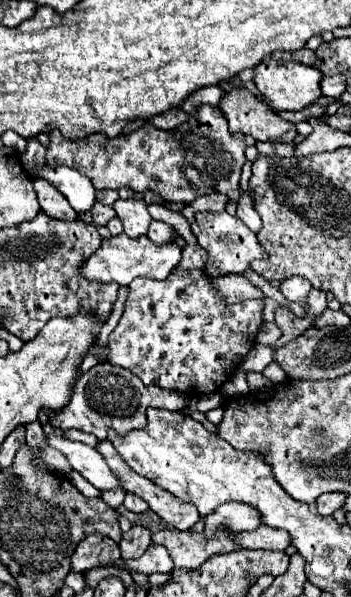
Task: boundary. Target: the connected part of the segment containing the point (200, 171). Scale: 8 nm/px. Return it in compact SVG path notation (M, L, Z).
M209 104L199 106L195 114L189 114L187 122L183 122L179 128L173 128L171 132L159 132L157 128L151 128L151 124L143 124L139 130L131 134L119 134L115 138L107 138L105 134L91 134L83 140L69 140L63 138L59 130L49 132L49 138L51 142L47 146L47 164L69 166L85 174L97 190L103 188L119 190L127 186L135 192L151 190L167 202L181 202L181 204L189 204L195 198L213 192L221 192L231 200L239 198L239 176L241 176L241 166L245 164L247 144L243 134L229 134L227 120L217 106L209 106Z

